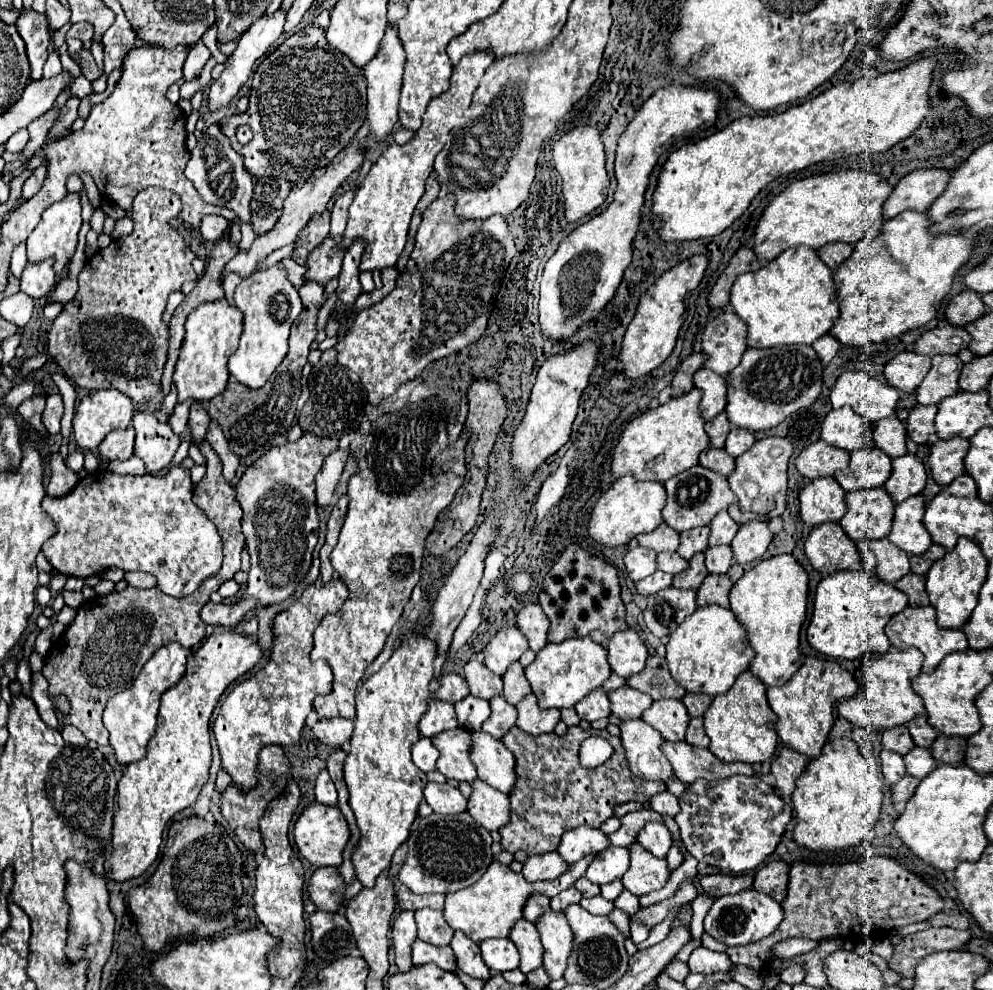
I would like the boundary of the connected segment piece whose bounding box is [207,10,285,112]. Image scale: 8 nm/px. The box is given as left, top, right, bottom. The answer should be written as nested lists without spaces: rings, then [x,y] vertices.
[[[277,10],[275,14],[271,14],[271,16],[261,16],[261,20],[257,20],[255,24],[251,24],[251,28],[245,32],[245,34],[241,34],[241,40],[239,40],[239,46],[237,46],[237,50],[229,56],[229,60],[227,60],[227,68],[223,70],[223,74],[211,84],[211,88],[209,88],[209,110],[211,112],[217,112],[219,108],[223,108],[223,106],[227,106],[235,96],[237,96],[237,92],[245,86],[245,82],[249,80],[249,76],[251,76],[251,72],[253,72],[253,64],[277,42],[277,38],[283,34],[283,24],[285,24],[285,12],[283,10]]]

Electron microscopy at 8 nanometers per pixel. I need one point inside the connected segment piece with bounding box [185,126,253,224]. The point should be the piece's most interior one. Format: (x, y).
(216, 170)

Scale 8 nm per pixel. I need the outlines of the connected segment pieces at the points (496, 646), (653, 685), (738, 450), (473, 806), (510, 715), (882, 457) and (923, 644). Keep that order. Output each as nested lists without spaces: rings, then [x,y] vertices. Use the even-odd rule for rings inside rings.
[[[517,626],[503,628],[489,640],[487,648],[483,650],[485,666],[497,676],[503,676],[509,664],[517,662],[525,650],[529,650],[529,644],[521,630]]]
[[[649,656],[645,670],[627,678],[627,684],[631,688],[637,688],[637,690],[649,694],[653,700],[683,698],[687,694],[687,690],[681,688],[675,682],[675,678],[669,674],[667,660],[661,656]]]
[[[731,428],[729,436],[727,436],[727,442],[725,442],[725,450],[731,454],[731,456],[741,456],[747,452],[747,448],[751,448],[755,444],[755,434],[745,430],[745,428]]]
[[[483,780],[471,782],[473,792],[469,796],[467,812],[483,824],[489,832],[495,832],[509,824],[509,796],[503,796],[503,792],[497,792],[495,788],[489,788],[489,784],[483,784]]]
[[[495,696],[495,700],[489,700],[491,704],[491,716],[483,722],[483,730],[491,734],[493,738],[501,740],[517,722],[515,706],[511,706],[503,696]]]
[[[861,448],[851,454],[849,466],[835,474],[845,490],[883,486],[891,474],[891,458],[879,448]]]
[[[907,606],[903,612],[895,614],[887,626],[885,626],[885,634],[887,638],[891,640],[891,646],[895,648],[919,648],[925,656],[923,660],[923,672],[933,672],[937,668],[937,664],[951,652],[959,652],[959,650],[965,650],[969,644],[967,644],[967,636],[963,630],[949,630],[949,628],[941,628],[937,626],[937,620],[935,620],[935,608],[933,606],[921,606],[921,608],[911,608]]]

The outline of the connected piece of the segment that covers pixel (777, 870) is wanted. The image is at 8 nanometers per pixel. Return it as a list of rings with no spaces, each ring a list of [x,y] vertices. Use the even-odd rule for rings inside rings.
[[[783,860],[767,862],[763,868],[755,874],[753,888],[759,892],[767,892],[777,902],[783,902],[787,896],[787,884],[789,884],[789,864]]]

